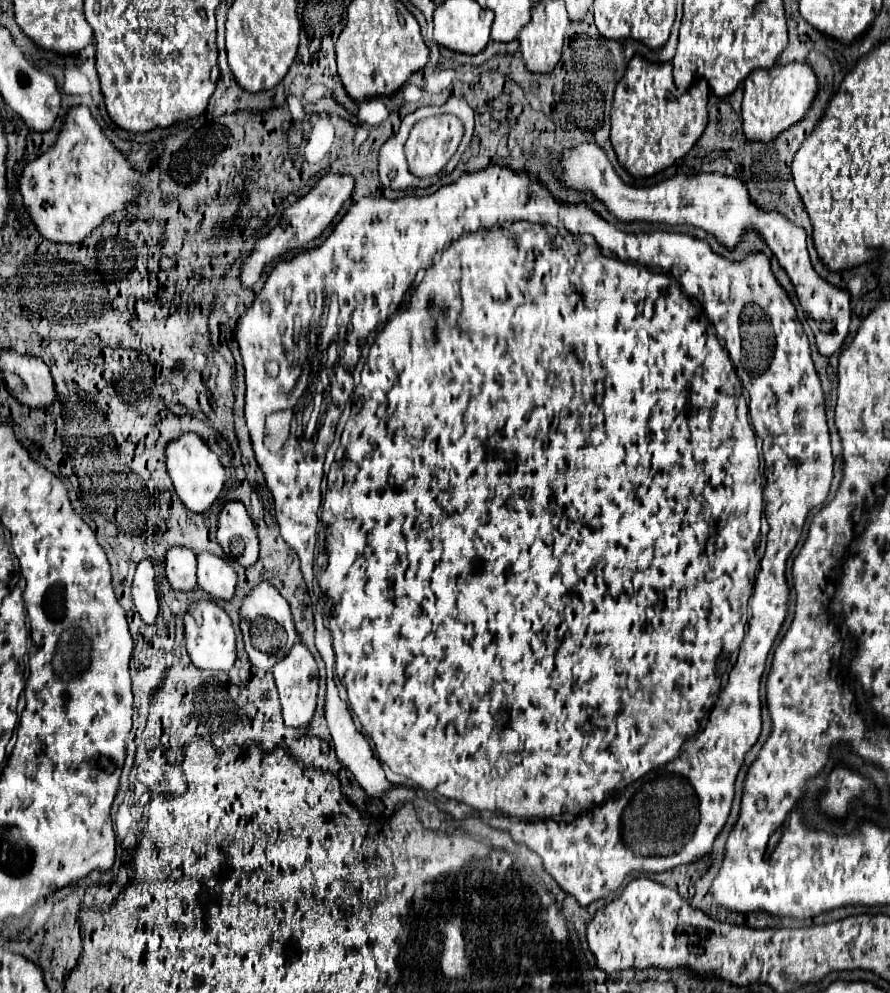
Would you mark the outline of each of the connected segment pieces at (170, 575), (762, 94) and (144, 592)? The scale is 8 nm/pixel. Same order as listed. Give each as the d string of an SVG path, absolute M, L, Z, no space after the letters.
M170 546L164 556L166 578L176 590L192 590L194 580L194 552L186 546Z
M792 62L786 66L774 66L770 70L754 70L744 82L742 100L742 128L748 140L770 142L786 128L794 126L808 112L818 90L816 74L806 62Z
M142 560L136 566L132 580L132 602L144 624L154 624L158 616L158 600L156 600L154 568L150 560Z

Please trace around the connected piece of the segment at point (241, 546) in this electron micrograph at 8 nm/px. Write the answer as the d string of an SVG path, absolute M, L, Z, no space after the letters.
M228 502L218 512L216 540L224 556L240 566L252 566L258 560L258 536L242 502Z

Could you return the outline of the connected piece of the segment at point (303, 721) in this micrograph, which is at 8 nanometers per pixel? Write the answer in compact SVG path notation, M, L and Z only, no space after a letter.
M294 642L292 650L286 652L274 666L274 678L282 702L282 716L284 724L290 728L302 728L312 722L312 714L316 708L316 694L318 694L318 666L312 652L306 648L304 642Z

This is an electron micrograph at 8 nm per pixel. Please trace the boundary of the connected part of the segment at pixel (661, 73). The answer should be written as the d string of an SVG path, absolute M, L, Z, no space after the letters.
M634 56L628 62L628 70L614 92L614 104L610 112L612 128L610 140L616 150L618 162L634 176L646 178L682 158L702 136L708 124L708 84L696 82L686 92L678 92L672 80L670 62L652 64L642 56Z

